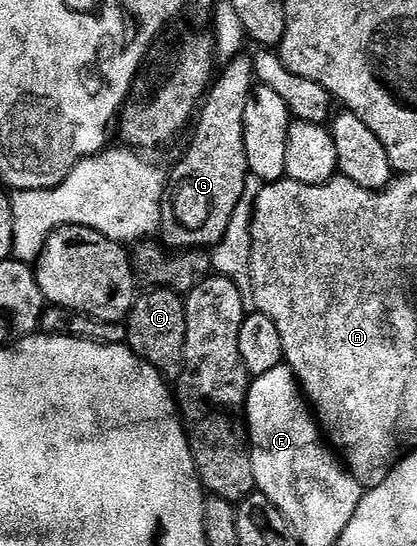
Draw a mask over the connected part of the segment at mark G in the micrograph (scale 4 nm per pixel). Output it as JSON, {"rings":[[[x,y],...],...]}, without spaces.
{"rings":[[[240,53],[233,59],[226,60],[227,67],[214,76],[213,82],[201,105],[194,124],[195,136],[187,147],[187,152],[179,159],[179,164],[169,171],[169,198],[166,200],[165,215],[176,227],[171,241],[177,249],[214,248],[225,237],[229,221],[233,218],[234,209],[246,191],[245,179],[249,172],[247,150],[245,149],[245,105],[256,86],[255,60],[250,54]]]}

